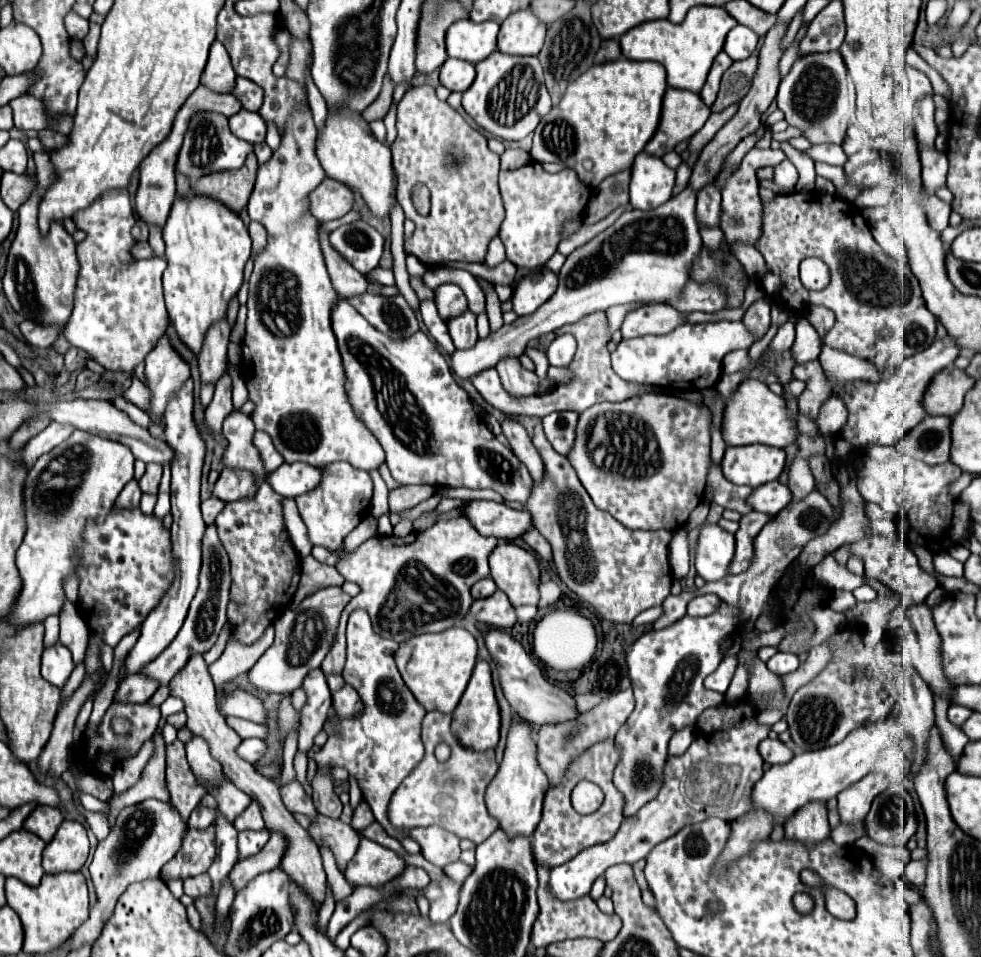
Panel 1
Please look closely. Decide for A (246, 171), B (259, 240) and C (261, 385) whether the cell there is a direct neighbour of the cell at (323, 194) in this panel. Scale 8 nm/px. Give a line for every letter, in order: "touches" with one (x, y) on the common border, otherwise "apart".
A: apart
B: apart
C: touches (306, 202)

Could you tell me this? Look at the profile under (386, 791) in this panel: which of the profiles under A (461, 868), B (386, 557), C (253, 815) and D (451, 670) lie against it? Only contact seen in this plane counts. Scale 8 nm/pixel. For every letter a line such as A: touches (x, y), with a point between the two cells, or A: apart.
A: touches (451, 862)
B: touches (346, 629)
C: apart
D: touches (404, 681)

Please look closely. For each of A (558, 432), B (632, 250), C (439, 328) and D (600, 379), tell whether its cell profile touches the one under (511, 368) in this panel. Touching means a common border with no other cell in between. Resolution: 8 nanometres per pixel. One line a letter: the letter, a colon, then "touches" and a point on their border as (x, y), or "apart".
A: apart
B: touches (505, 356)
C: apart
D: touches (506, 389)

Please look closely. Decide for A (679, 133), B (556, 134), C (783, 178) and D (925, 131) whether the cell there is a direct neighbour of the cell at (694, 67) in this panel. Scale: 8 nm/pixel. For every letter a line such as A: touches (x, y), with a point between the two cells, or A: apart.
A: touches (684, 89)
B: touches (651, 60)
C: apart
D: apart

